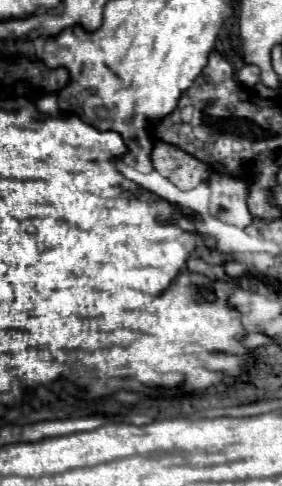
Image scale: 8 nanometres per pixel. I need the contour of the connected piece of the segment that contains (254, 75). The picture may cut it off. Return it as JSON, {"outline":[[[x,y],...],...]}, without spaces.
{"outline":[[[252,64],[244,66],[244,68],[238,72],[238,82],[242,82],[244,86],[250,86],[250,88],[252,88],[258,80],[260,80],[260,68],[256,68],[256,66],[252,66]]]}

